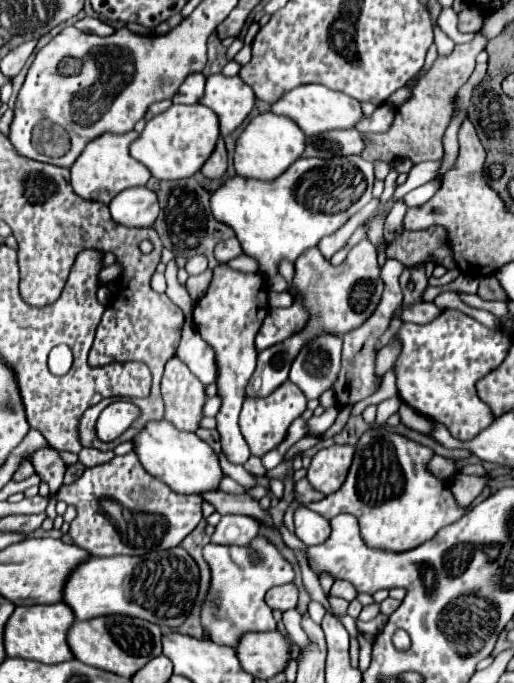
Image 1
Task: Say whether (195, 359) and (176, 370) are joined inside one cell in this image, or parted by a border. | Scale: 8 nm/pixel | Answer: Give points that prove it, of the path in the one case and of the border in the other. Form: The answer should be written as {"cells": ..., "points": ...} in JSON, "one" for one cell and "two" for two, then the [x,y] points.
{"cells":"two","points":[[176,356],[190,368],[190,371],[205,386]]}

